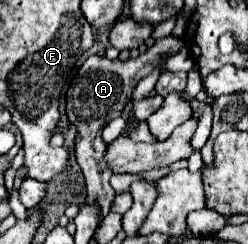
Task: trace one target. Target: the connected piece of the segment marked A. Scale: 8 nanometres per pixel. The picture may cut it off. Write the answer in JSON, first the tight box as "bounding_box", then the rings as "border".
{"bounding_box":[66,37,184,215],"border":[[[164,37],[164,39],[158,39],[150,49],[146,49],[144,53],[140,53],[138,57],[130,57],[126,61],[110,61],[106,57],[96,57],[96,55],[90,55],[84,65],[80,67],[76,79],[72,81],[70,89],[66,91],[66,115],[68,115],[68,121],[70,125],[76,127],[76,139],[74,139],[74,157],[76,157],[76,163],[78,167],[82,169],[82,175],[86,179],[86,191],[88,193],[96,193],[100,199],[100,209],[104,211],[104,215],[110,211],[110,203],[114,199],[114,189],[112,185],[108,183],[110,181],[110,167],[104,159],[106,155],[106,143],[102,141],[102,129],[116,117],[122,115],[126,103],[132,101],[132,93],[138,85],[138,81],[142,77],[146,77],[160,61],[160,57],[164,53],[178,53],[180,49],[184,47],[184,41],[182,39],[176,39],[176,37]]]}

